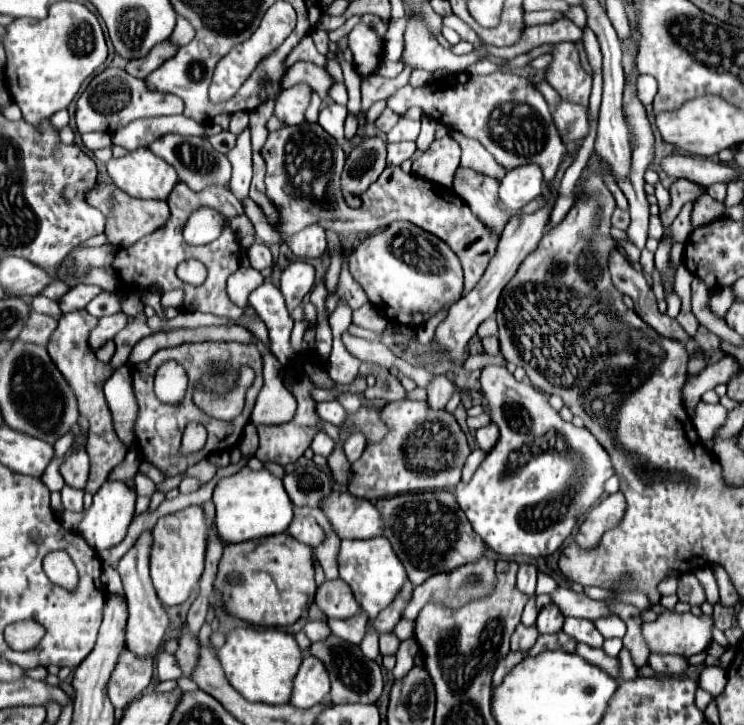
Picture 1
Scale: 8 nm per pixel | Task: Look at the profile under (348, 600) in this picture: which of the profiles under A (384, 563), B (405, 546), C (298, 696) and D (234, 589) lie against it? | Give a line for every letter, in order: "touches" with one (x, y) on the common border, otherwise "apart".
A: touches (351, 591)
B: apart
C: apart
D: touches (314, 594)

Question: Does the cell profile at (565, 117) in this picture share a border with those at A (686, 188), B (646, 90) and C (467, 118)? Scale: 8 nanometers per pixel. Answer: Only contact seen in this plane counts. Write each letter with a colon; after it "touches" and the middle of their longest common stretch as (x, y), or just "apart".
A: apart
B: apart
C: touches (558, 131)

